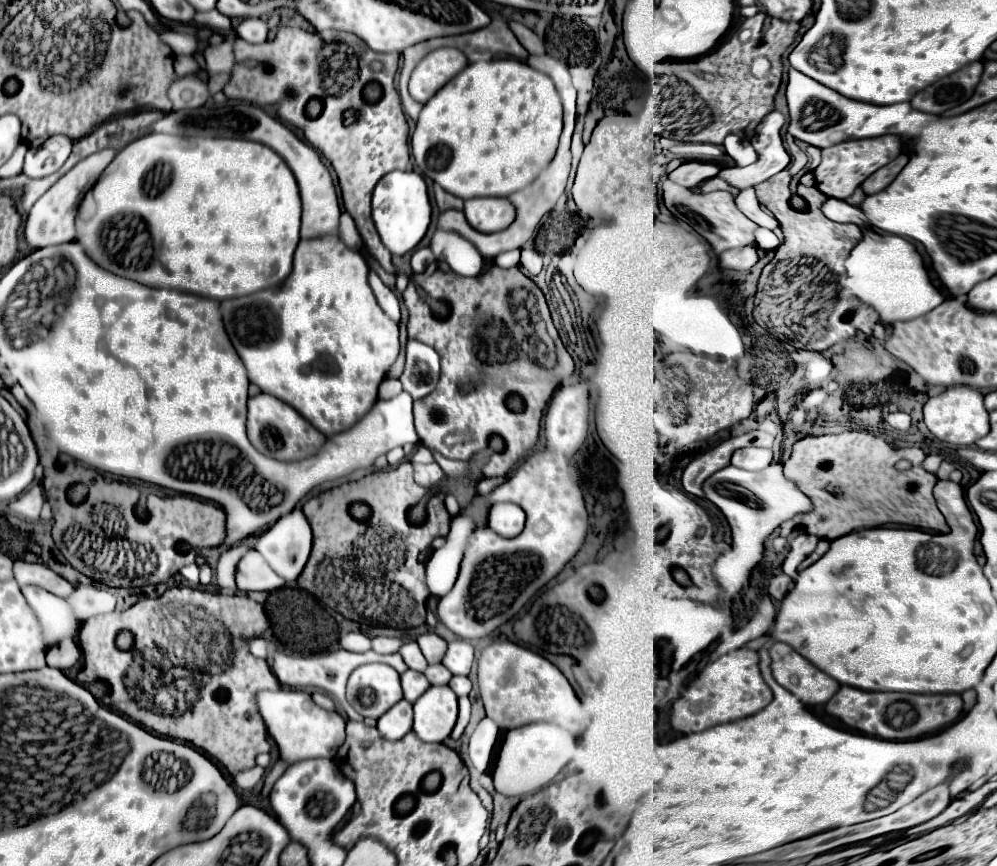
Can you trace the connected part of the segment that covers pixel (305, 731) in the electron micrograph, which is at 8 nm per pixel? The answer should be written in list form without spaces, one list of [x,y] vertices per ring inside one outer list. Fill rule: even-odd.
[[[261,691],[257,703],[263,721],[279,747],[281,759],[289,765],[313,757],[335,757],[345,741],[345,719],[337,711],[325,711],[315,705],[311,695],[305,691]]]

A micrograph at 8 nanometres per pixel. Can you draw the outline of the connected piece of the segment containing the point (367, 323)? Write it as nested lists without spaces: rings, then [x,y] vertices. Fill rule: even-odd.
[[[337,235],[323,239],[301,239],[291,275],[277,289],[221,301],[225,329],[243,359],[249,381],[263,393],[275,395],[297,409],[315,429],[327,437],[357,423],[375,403],[377,387],[399,355],[399,327],[377,305],[367,283],[367,261],[349,249]]]

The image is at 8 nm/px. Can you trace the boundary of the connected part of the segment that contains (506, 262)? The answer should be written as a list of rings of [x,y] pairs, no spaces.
[[[517,249],[505,251],[505,253],[497,255],[497,257],[493,259],[493,263],[495,263],[497,267],[501,267],[501,269],[509,269],[509,267],[513,267],[513,265],[519,263],[519,251],[517,251]]]

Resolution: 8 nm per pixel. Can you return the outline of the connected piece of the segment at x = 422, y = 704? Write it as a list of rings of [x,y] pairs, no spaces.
[[[429,687],[413,705],[413,731],[427,743],[441,743],[457,721],[457,695],[451,687]]]

